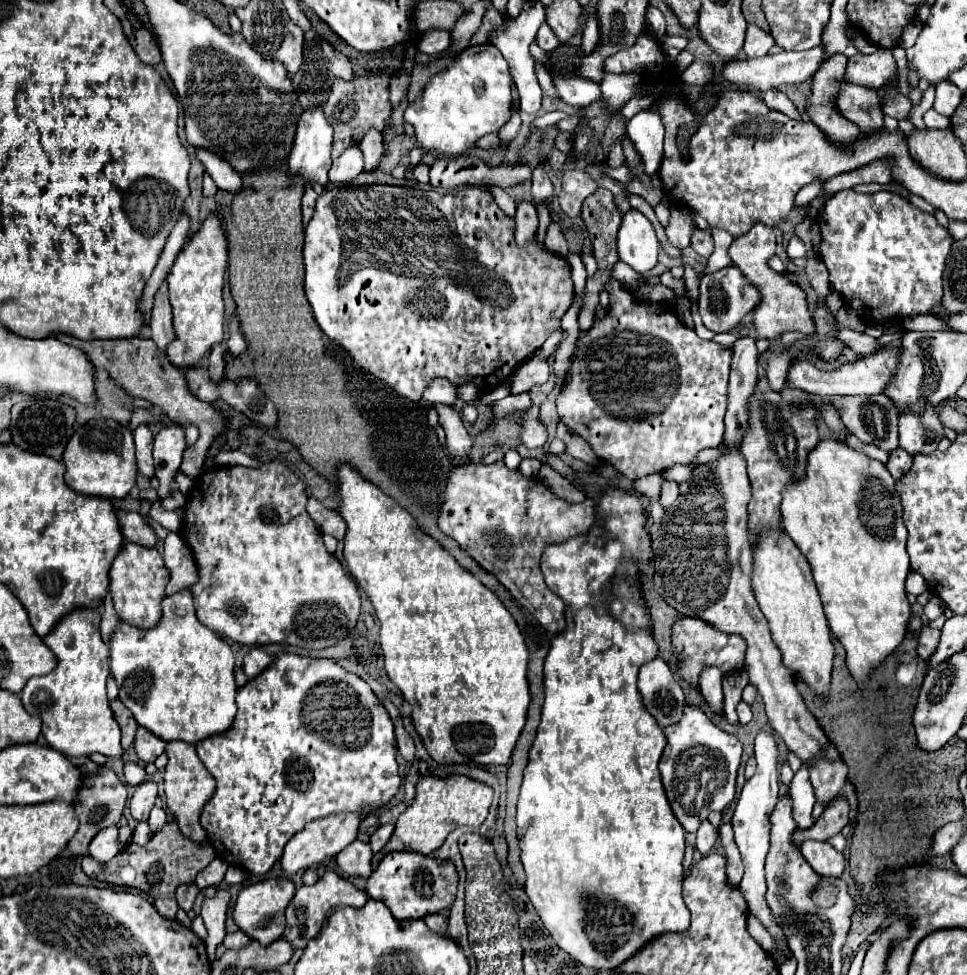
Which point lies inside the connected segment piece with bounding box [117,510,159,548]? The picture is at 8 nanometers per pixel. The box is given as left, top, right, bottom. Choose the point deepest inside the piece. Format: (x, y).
(135, 529)

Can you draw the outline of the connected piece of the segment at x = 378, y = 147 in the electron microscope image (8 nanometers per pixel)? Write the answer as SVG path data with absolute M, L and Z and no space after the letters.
M369 130L365 134L365 138L359 144L363 156L365 156L365 168L363 172L373 172L387 156L387 140L381 132L377 130Z

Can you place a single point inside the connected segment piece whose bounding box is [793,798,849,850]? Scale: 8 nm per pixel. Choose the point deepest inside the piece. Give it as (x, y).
(832, 821)

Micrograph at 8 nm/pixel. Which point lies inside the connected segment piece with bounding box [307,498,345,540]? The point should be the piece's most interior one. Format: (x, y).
(329, 523)

